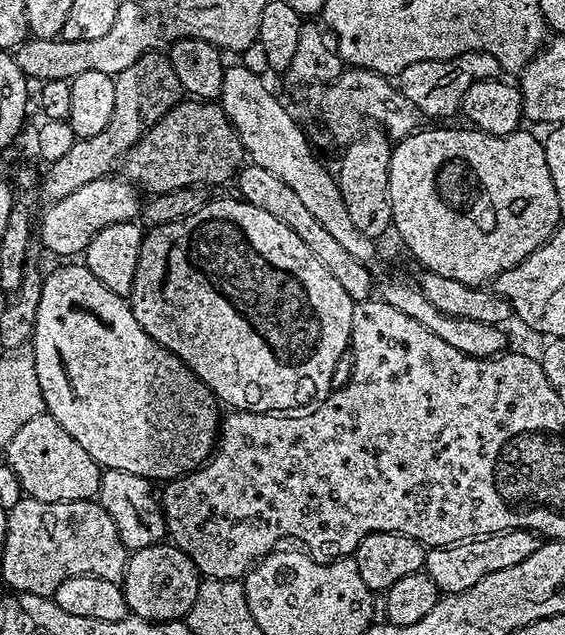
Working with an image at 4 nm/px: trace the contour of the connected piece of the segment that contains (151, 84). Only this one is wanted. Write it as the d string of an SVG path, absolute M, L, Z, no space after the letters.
M163 51L141 55L137 63L114 74L114 78L113 115L109 115L109 123L105 123L105 128L98 135L77 139L62 159L46 166L47 174L39 185L39 197L43 203L65 199L65 195L73 195L73 191L85 187L85 183L108 176L111 168L115 164L116 168L128 151L185 97L181 79L177 79L177 74L173 72L171 58Z

